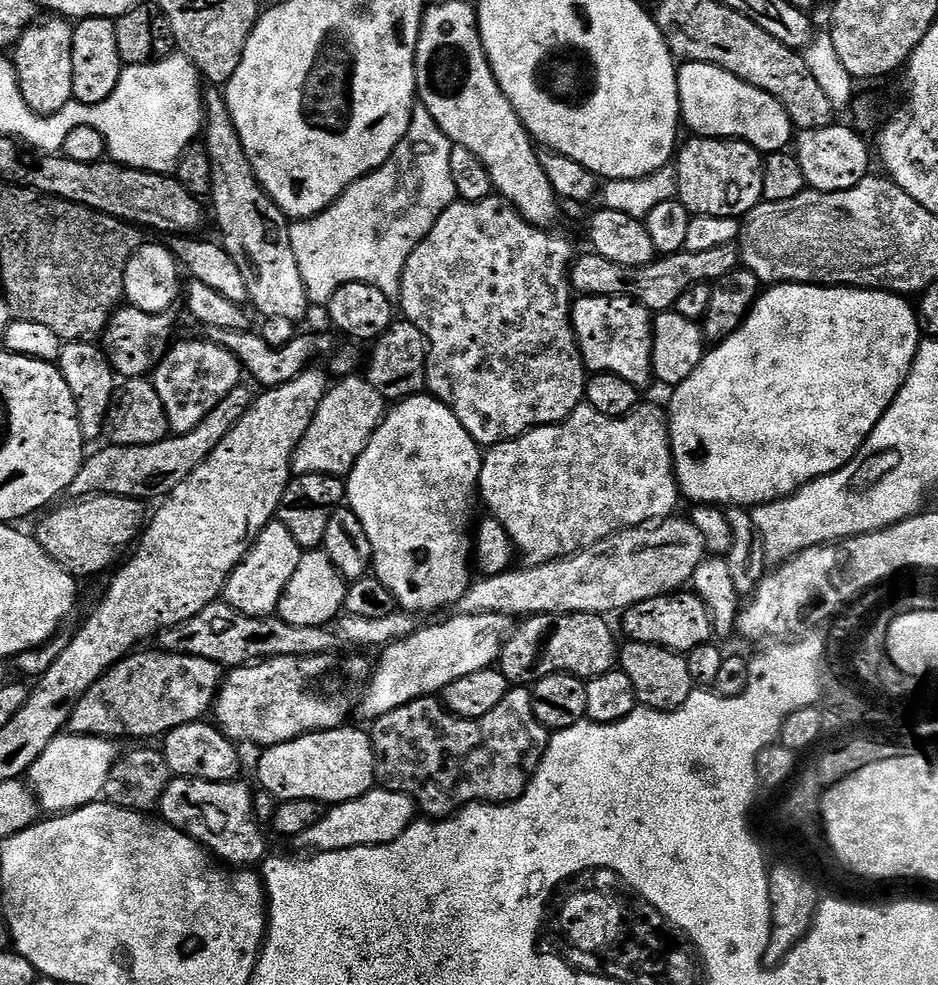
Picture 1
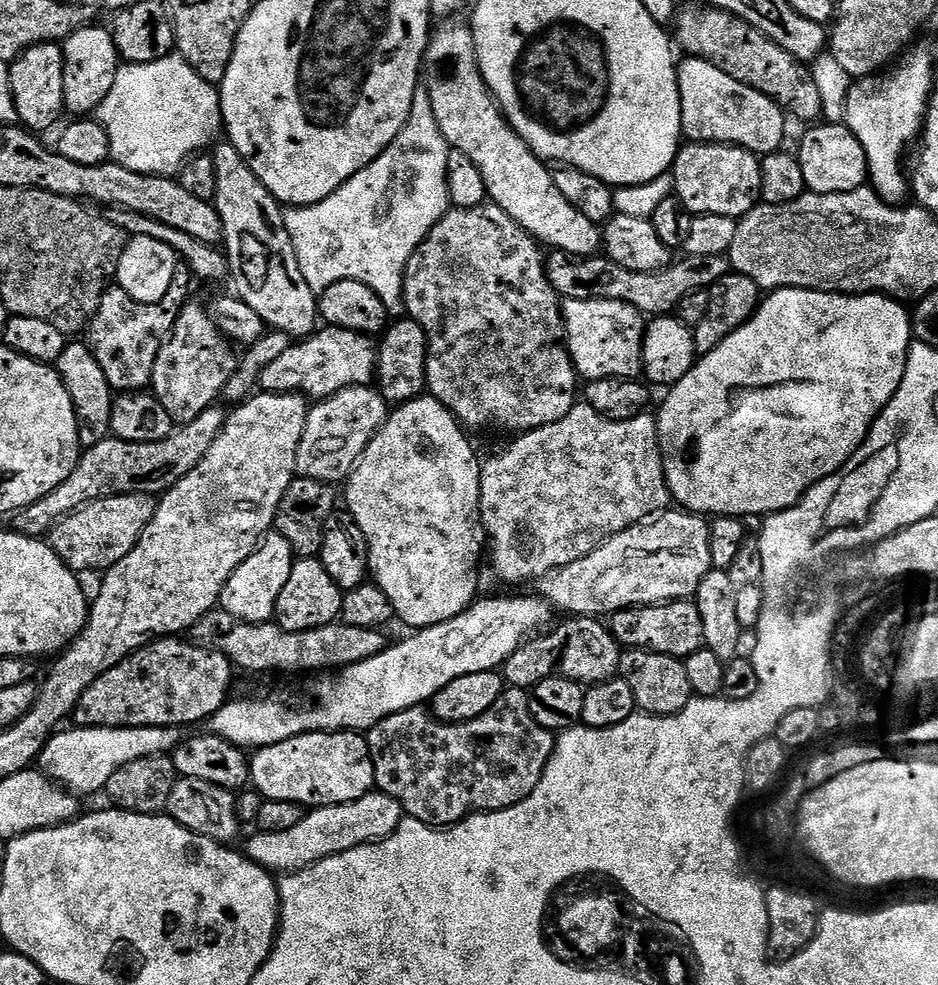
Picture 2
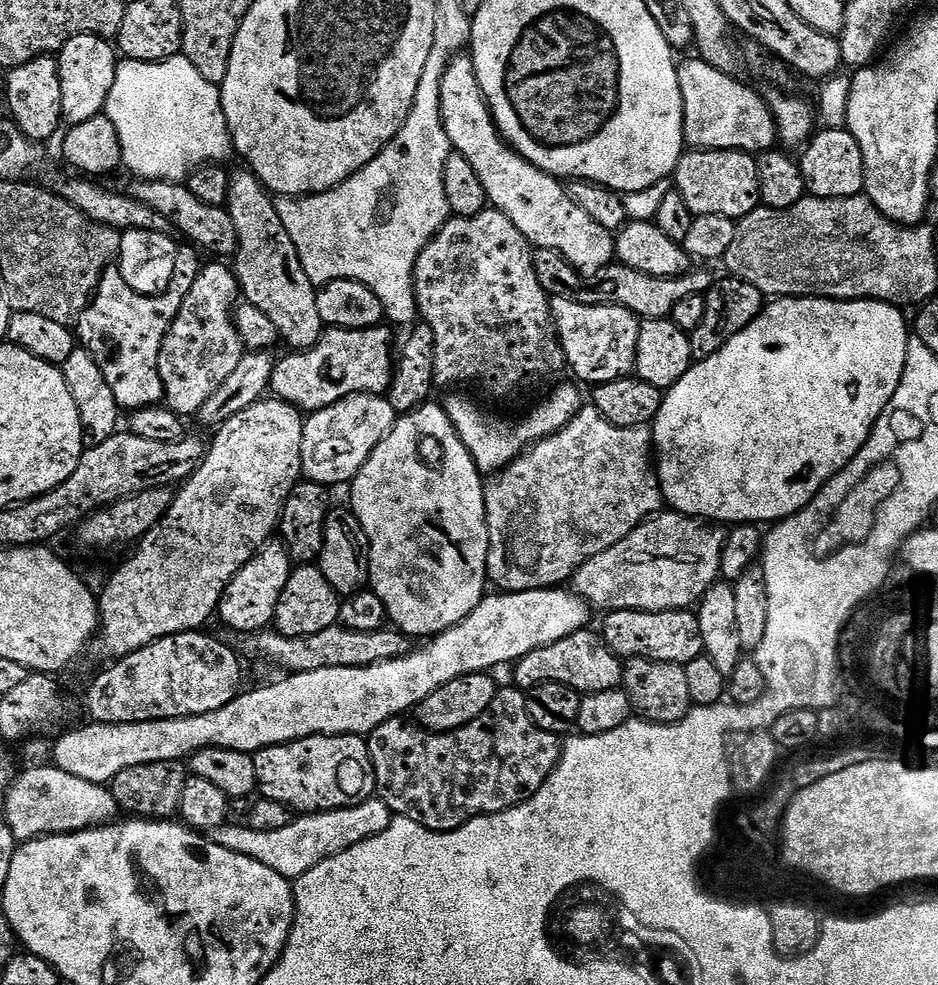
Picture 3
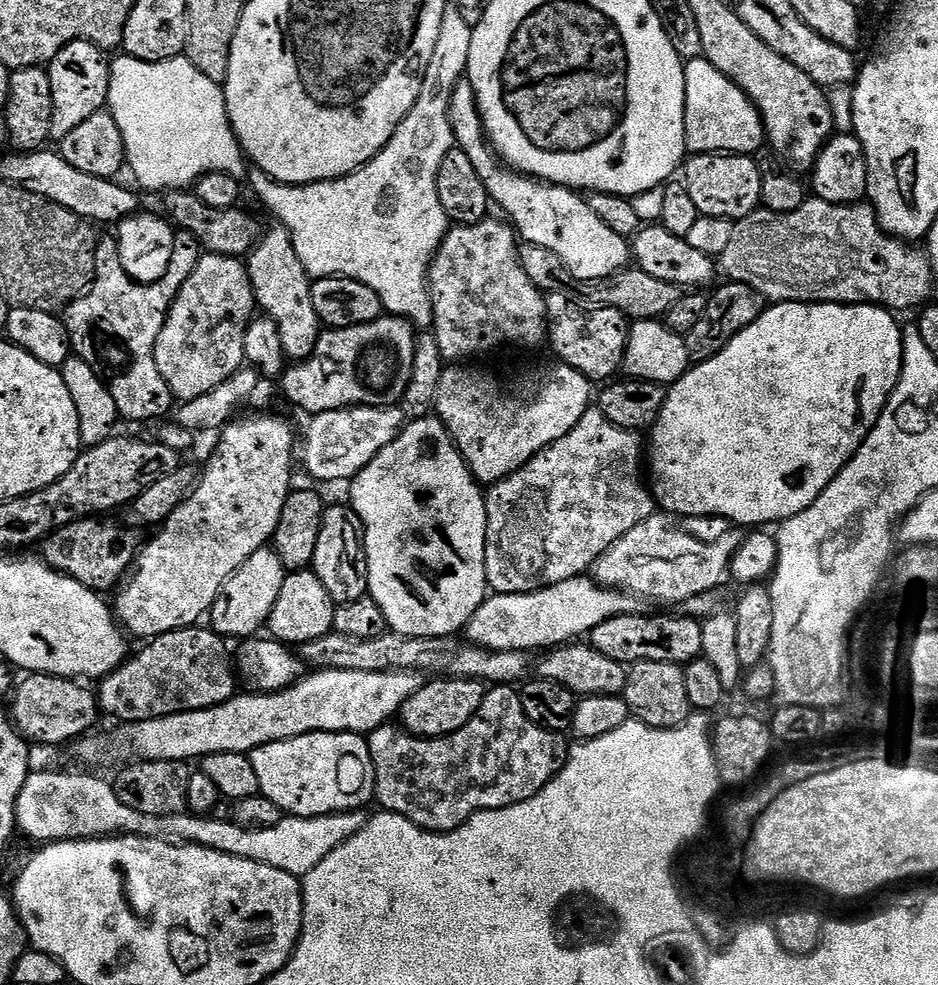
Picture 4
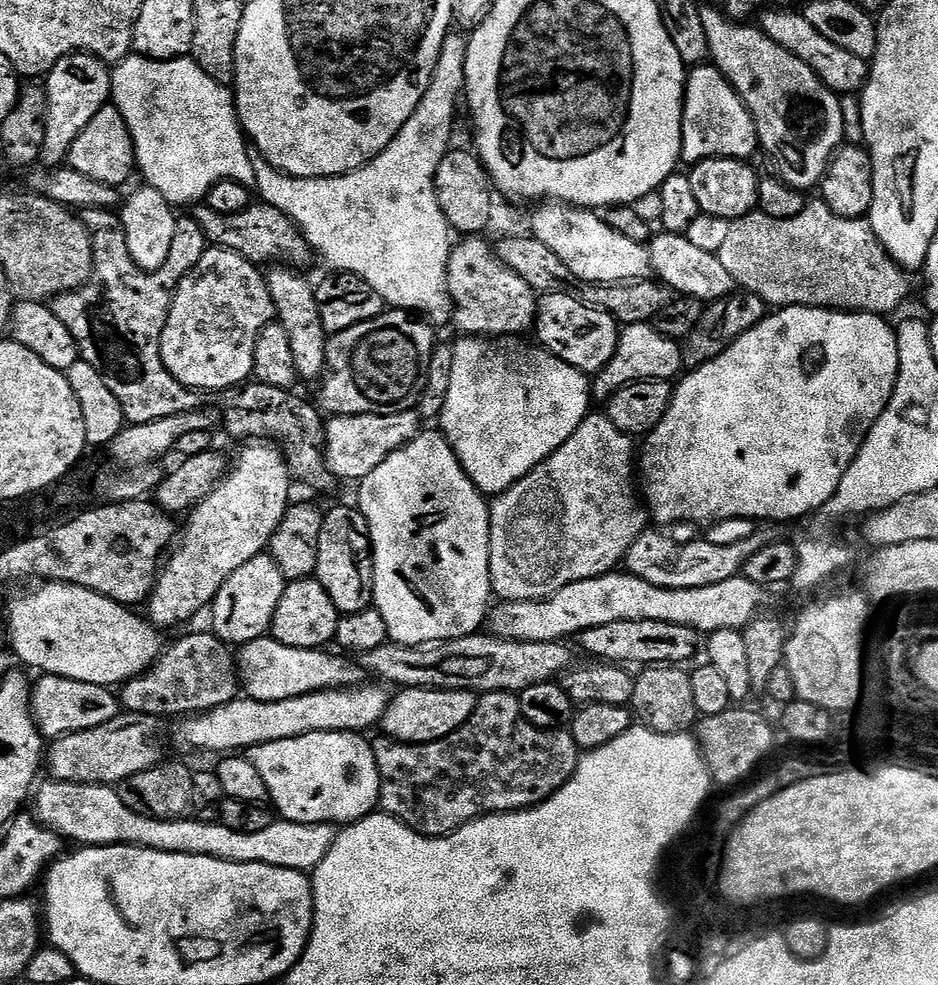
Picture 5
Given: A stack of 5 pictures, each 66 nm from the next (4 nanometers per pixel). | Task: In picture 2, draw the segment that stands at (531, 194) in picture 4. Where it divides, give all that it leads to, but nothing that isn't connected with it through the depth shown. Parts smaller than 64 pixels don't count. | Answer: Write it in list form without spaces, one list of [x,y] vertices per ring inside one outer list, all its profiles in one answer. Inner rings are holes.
[[[440,22],[435,25],[431,33],[428,48],[424,52],[426,61],[426,91],[430,98],[430,106],[434,110],[434,118],[442,130],[449,149],[461,152],[474,162],[478,174],[482,174],[482,182],[486,182],[488,200],[497,204],[510,216],[519,228],[524,228],[541,245],[549,244],[549,249],[564,253],[569,258],[587,258],[597,255],[602,248],[601,225],[590,222],[586,214],[574,210],[566,198],[562,198],[558,186],[554,186],[552,172],[545,161],[534,155],[518,138],[518,134],[508,125],[500,105],[492,98],[484,84],[480,67],[476,61],[476,48],[472,37],[471,27],[467,23],[450,24],[454,22]]]

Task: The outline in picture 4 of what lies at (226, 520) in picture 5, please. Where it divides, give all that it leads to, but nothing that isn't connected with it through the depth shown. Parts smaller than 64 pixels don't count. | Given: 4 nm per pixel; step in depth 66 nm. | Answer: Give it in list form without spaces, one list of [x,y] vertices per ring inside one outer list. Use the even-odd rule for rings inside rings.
[[[276,416],[240,419],[233,419],[219,433],[220,445],[208,469],[202,472],[202,479],[192,489],[192,495],[164,519],[157,531],[160,533],[141,547],[130,575],[115,593],[114,615],[129,637],[155,638],[179,628],[199,625],[203,621],[200,619],[211,613],[212,603],[223,590],[224,583],[275,537],[282,506],[293,487],[292,428]]]

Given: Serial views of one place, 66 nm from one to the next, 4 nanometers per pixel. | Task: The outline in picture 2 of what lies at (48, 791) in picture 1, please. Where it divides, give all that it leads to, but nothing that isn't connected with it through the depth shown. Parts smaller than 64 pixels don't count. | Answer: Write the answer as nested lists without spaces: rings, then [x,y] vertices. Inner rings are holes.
[[[72,726],[69,732],[57,731],[49,736],[47,744],[40,750],[39,771],[50,780],[73,793],[100,792],[107,789],[114,770],[122,770],[138,758],[150,758],[175,752],[182,736],[176,728],[162,726],[138,726],[137,728],[81,728]]]

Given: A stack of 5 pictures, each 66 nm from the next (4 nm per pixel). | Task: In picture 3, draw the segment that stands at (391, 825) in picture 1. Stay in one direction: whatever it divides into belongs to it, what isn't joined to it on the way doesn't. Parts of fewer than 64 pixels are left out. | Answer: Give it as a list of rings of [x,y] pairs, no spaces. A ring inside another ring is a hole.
[[[369,798],[349,808],[297,815],[286,826],[282,826],[282,830],[263,832],[247,826],[225,823],[219,828],[211,829],[210,838],[218,846],[234,850],[234,854],[246,854],[246,858],[254,858],[254,862],[270,866],[270,870],[282,874],[292,882],[329,856],[337,856],[347,848],[353,848],[382,834],[382,830],[389,828],[393,819],[394,814],[386,806],[386,802],[379,798]]]

